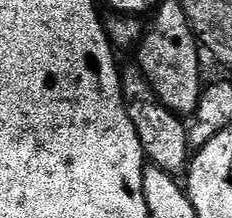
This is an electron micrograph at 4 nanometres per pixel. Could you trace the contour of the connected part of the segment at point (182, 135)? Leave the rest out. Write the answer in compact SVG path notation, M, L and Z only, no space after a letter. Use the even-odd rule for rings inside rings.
M129 62L126 68L124 65L120 69L120 74L125 109L131 118L131 126L135 126L135 134L139 134L139 142L145 151L146 161L152 167L180 177L191 163L189 129L186 121L159 102L159 94L155 94L151 82L147 82L143 70L137 63Z

